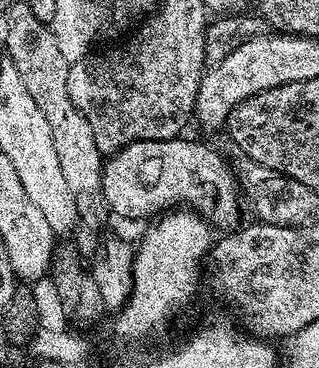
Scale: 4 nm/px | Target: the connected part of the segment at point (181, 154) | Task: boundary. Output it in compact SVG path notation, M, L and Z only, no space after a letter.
M182 135L180 137L172 137L171 139L163 139L162 141L132 141L127 147L120 149L118 153L112 154L104 162L101 174L103 175L103 195L105 201L108 203L110 210L114 214L117 213L121 217L149 217L154 215L164 214L166 211L172 210L174 207L184 207L186 209L194 210L201 214L210 226L217 227L217 225L229 225L225 227L233 227L238 224L237 221L237 201L239 205L239 186L237 184L237 178L231 168L230 162L224 161L215 150L209 146L204 145L201 141L188 141L188 136Z

